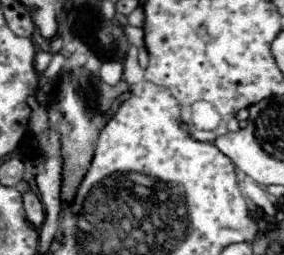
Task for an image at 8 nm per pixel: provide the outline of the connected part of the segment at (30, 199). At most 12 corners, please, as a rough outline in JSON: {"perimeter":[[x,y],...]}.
{"perimeter":[[25,191],[23,205],[31,225],[41,227],[45,219],[37,193]]}

